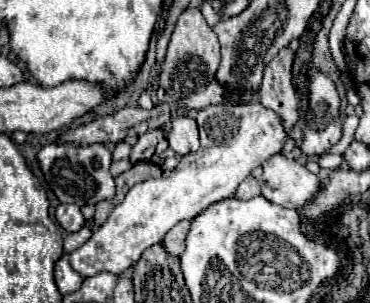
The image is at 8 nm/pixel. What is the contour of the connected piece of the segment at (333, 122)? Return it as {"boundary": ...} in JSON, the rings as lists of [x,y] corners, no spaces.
{"boundary":[[[316,68],[310,70],[310,108],[306,114],[304,136],[298,148],[304,156],[322,156],[342,136],[340,98],[334,82],[320,74]]]}

